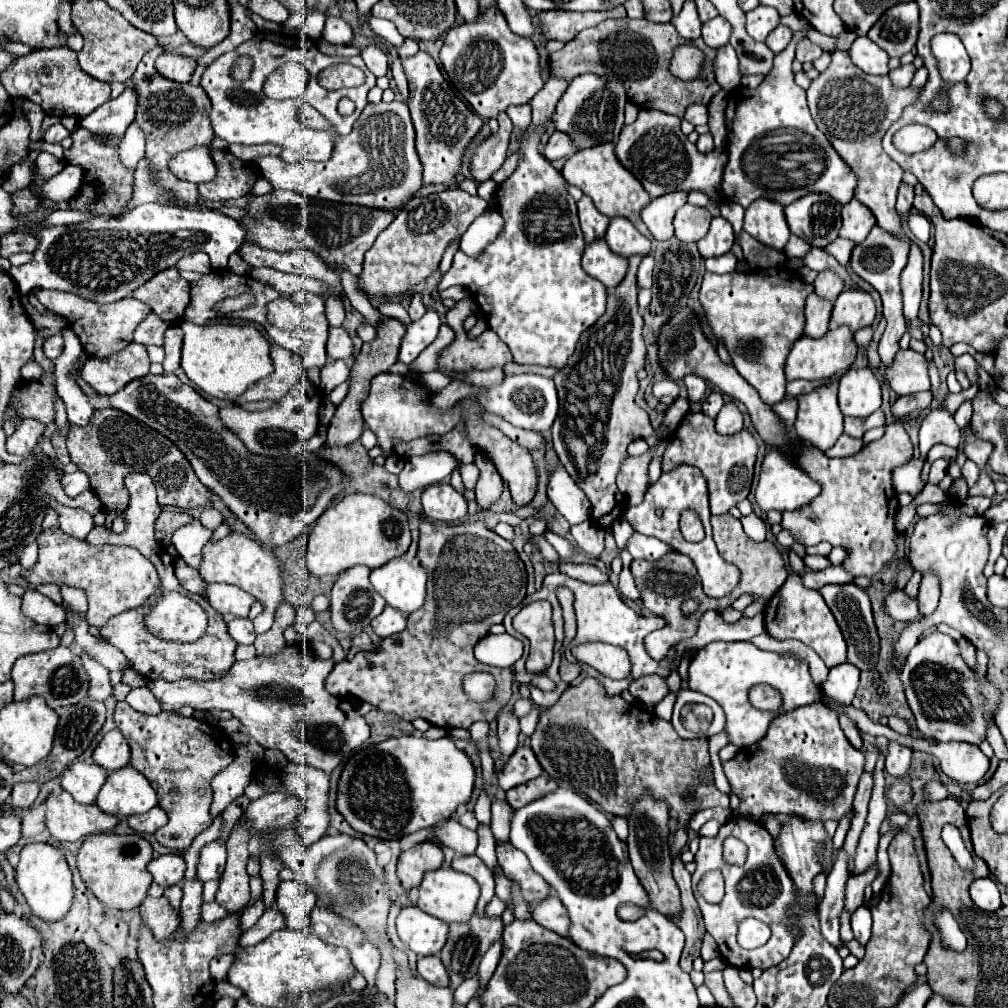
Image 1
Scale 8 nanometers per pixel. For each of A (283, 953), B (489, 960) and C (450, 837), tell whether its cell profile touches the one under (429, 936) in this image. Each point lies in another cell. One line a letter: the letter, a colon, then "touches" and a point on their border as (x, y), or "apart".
A: apart
B: apart
C: apart

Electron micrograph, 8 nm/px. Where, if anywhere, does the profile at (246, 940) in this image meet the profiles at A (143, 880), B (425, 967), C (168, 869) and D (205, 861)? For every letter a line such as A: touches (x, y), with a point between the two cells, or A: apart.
A: apart
B: apart
C: apart
D: apart

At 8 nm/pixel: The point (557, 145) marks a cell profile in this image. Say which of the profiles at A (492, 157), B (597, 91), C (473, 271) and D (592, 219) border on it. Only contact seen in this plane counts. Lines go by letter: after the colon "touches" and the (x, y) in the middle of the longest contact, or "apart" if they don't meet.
A: apart
B: touches (568, 138)
C: touches (545, 157)
D: apart

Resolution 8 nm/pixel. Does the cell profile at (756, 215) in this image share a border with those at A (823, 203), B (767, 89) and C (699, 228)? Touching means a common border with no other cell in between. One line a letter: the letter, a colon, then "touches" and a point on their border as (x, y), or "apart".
A: touches (786, 220)
B: touches (768, 199)
C: apart

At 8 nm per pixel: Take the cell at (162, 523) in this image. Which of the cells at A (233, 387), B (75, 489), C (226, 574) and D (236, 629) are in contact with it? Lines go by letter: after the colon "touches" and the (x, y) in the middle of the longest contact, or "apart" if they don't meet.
A: apart
B: apart
C: apart
D: apart

